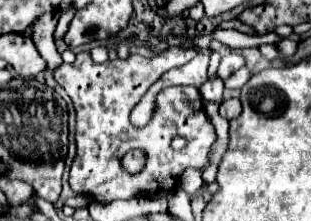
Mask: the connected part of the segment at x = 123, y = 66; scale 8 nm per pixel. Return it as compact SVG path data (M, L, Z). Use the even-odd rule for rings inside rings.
M167 47L163 53L155 55L155 57L141 57L141 55L129 55L127 59L115 59L115 61L105 61L101 65L93 63L91 55L87 51L77 53L77 59L71 65L61 65L57 67L57 71L53 73L55 81L67 91L67 95L71 97L75 111L77 111L77 155L71 163L71 171L69 171L69 185L75 193L79 195L91 195L95 197L99 203L109 203L117 197L155 197L155 195L167 195L173 191L173 185L177 183L179 175L183 173L185 167L197 167L203 169L209 163L209 151L211 145L215 143L215 129L211 125L211 121L205 115L203 103L201 103L201 95L195 87L167 87L159 93L157 99L157 113L155 117L149 121L149 125L145 127L135 127L129 123L129 113L131 109L139 103L139 99L145 95L145 91L169 69L173 67L181 67L187 61L191 61L197 55L195 49L181 49L181 47ZM175 135L181 135L187 139L187 147L181 151L173 151L171 149L171 139ZM129 149L143 149L147 155L147 165L141 173L121 173L121 157L125 155L125 151Z

